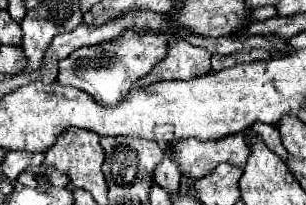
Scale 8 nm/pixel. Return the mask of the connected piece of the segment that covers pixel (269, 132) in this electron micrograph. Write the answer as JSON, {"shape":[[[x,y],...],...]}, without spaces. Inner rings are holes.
{"shape":[[[255,123],[255,125],[247,131],[247,139],[249,139],[253,133],[261,135],[263,141],[265,141],[265,145],[267,145],[273,153],[277,153],[277,155],[283,157],[283,159],[289,157],[287,149],[285,149],[283,143],[281,143],[281,137],[279,137],[279,131],[277,131],[275,125],[269,125],[269,123]]]}

